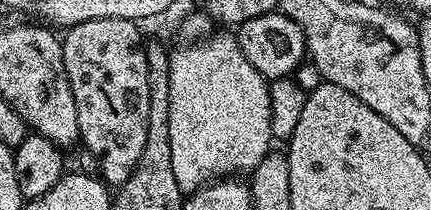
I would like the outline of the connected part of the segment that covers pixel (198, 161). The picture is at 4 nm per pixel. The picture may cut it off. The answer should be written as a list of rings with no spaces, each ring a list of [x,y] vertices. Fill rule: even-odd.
[[[212,33],[207,38],[200,39],[196,42],[185,42],[177,51],[173,50],[169,57],[170,63],[170,158],[173,161],[174,176],[178,183],[178,189],[183,193],[191,193],[197,191],[200,187],[207,187],[210,183],[225,177],[236,177],[244,171],[250,173],[256,166],[261,163],[269,154],[268,147],[274,143],[271,133],[271,93],[269,91],[269,80],[265,79],[262,73],[258,73],[258,69],[254,69],[254,65],[250,65],[250,61],[246,61],[246,53],[242,53],[239,38],[235,34],[218,35]]]

